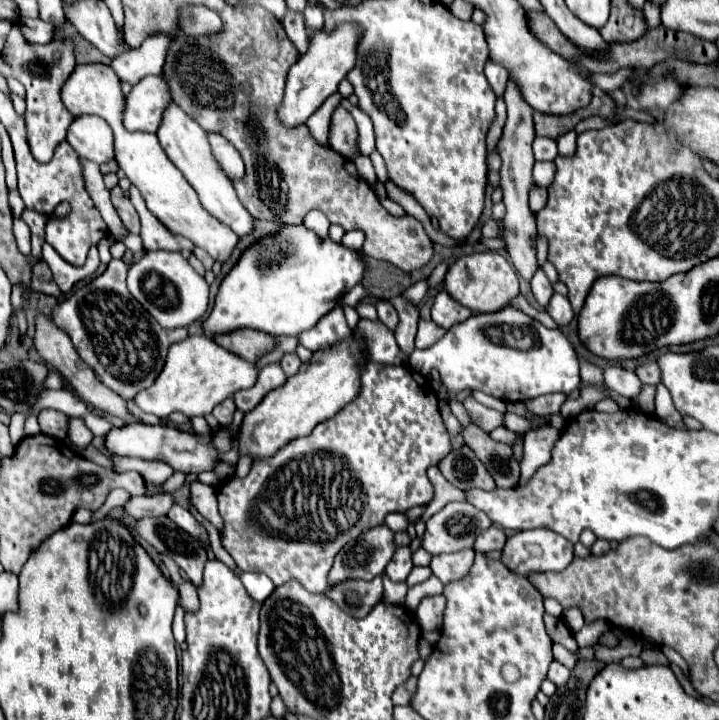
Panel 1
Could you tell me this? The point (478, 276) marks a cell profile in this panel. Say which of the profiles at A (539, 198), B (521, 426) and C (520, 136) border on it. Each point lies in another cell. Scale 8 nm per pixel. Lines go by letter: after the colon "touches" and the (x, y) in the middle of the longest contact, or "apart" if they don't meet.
A: apart
B: apart
C: touches (513, 266)

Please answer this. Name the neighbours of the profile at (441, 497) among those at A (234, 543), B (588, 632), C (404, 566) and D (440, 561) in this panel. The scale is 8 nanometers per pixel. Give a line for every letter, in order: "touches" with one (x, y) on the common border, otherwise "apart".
A: touches (430, 483)
B: apart
C: apart
D: apart

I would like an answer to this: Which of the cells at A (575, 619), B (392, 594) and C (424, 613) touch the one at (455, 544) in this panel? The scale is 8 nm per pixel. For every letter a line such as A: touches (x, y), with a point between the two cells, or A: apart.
A: apart
B: apart
C: apart

